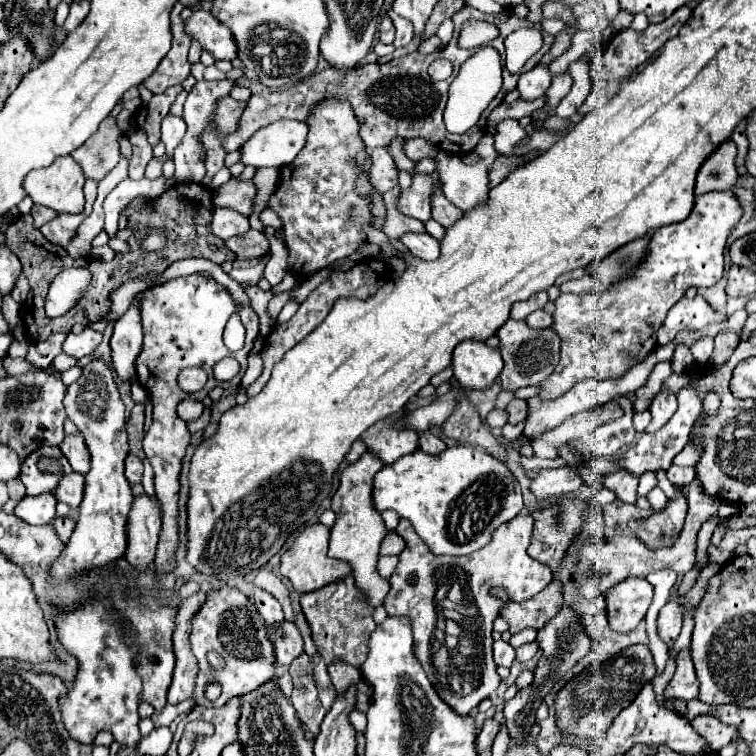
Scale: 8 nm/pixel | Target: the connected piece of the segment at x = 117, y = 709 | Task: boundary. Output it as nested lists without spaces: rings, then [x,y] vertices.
[[[92,602],[56,618],[58,640],[80,660],[72,690],[62,698],[62,720],[70,736],[80,744],[92,744],[100,730],[110,730],[118,744],[138,746],[142,738],[138,732],[138,694],[142,682],[132,668],[132,656],[138,646],[126,646],[120,640],[120,618],[106,606],[106,602]]]

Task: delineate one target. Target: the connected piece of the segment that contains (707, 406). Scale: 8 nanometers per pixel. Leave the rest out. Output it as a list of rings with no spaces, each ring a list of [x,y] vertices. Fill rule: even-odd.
[[[706,392],[706,396],[704,396],[704,412],[708,416],[718,412],[718,404],[720,404],[720,396],[716,392]]]

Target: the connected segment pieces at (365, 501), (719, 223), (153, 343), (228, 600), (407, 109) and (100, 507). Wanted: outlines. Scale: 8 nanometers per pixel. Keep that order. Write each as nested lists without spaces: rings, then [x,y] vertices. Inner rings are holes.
[[[364,452],[358,462],[350,464],[342,476],[340,476],[340,486],[336,494],[332,496],[332,510],[338,516],[334,526],[332,526],[332,536],[330,536],[330,556],[346,560],[352,568],[352,574],[356,578],[356,586],[366,592],[368,604],[378,606],[384,602],[390,584],[380,578],[376,570],[378,562],[378,550],[380,550],[380,540],[386,536],[386,526],[380,518],[380,512],[374,512],[374,498],[372,498],[372,488],[374,488],[374,476],[382,468],[382,462],[374,458],[374,454]]]
[[[732,190],[702,194],[694,200],[694,208],[686,220],[652,232],[644,262],[628,272],[622,282],[610,286],[600,296],[560,294],[554,300],[554,322],[562,336],[562,352],[554,374],[542,382],[544,392],[540,392],[540,398],[556,398],[588,376],[598,380],[620,378],[628,368],[628,362],[622,358],[624,350],[630,350],[638,358],[646,358],[656,346],[654,326],[662,324],[666,312],[684,292],[690,286],[712,286],[722,278],[724,246],[742,218],[742,212],[742,204]],[[586,326],[596,326],[598,334],[586,334]]]
[[[192,274],[186,278],[176,278],[166,284],[148,288],[138,296],[138,310],[144,328],[144,352],[140,352],[136,360],[136,374],[138,382],[146,388],[152,400],[152,426],[144,436],[142,446],[146,458],[154,468],[154,488],[162,504],[162,530],[156,552],[156,566],[160,572],[166,572],[170,570],[172,554],[178,542],[178,528],[176,528],[176,514],[178,514],[176,502],[180,490],[178,474],[182,468],[184,450],[190,444],[190,432],[186,428],[186,422],[178,416],[176,406],[192,396],[178,388],[176,376],[186,366],[200,366],[208,372],[206,388],[200,394],[194,394],[194,400],[202,400],[212,388],[222,384],[214,378],[213,366],[218,360],[230,354],[230,350],[222,342],[222,332],[230,314],[234,312],[234,302],[230,294],[214,282],[214,278]]]
[[[222,584],[218,590],[208,594],[206,604],[200,608],[196,618],[192,620],[192,634],[190,634],[192,652],[198,660],[198,678],[194,688],[194,700],[200,706],[206,708],[220,708],[234,696],[244,696],[246,692],[252,692],[254,688],[260,688],[262,684],[274,680],[278,660],[274,658],[272,644],[266,636],[266,625],[263,618],[256,612],[254,604],[236,588],[230,588]],[[216,650],[224,660],[226,666],[222,672],[210,672],[210,666],[206,662],[206,652]],[[210,682],[216,682],[222,686],[222,696],[214,702],[206,698],[206,686]]]
[[[448,44],[448,46],[446,46],[446,48],[444,48],[444,50],[442,50],[442,52],[436,52],[436,54],[430,54],[430,56],[424,56],[424,54],[420,54],[420,52],[414,52],[414,54],[410,54],[410,56],[404,56],[404,58],[400,58],[400,60],[390,60],[390,62],[386,62],[386,64],[362,64],[362,66],[358,66],[358,68],[356,68],[356,70],[354,70],[354,72],[350,72],[350,76],[348,76],[348,74],[340,74],[340,72],[336,72],[336,68],[330,68],[330,66],[328,66],[328,68],[326,68],[326,70],[322,70],[322,72],[318,72],[318,74],[314,74],[314,76],[312,76],[312,78],[308,78],[308,80],[302,80],[302,82],[300,82],[300,84],[294,84],[294,86],[290,86],[290,88],[284,88],[284,90],[266,90],[266,92],[262,92],[262,94],[254,94],[254,96],[250,96],[250,100],[248,100],[248,106],[246,106],[246,110],[244,110],[244,114],[242,114],[242,120],[240,120],[240,126],[238,126],[238,130],[236,130],[236,132],[234,132],[234,134],[230,134],[230,136],[228,136],[228,138],[226,138],[226,140],[224,140],[224,148],[226,148],[226,152],[230,153],[230,152],[234,152],[234,150],[237,150],[240,146],[242,146],[242,144],[244,144],[244,142],[246,142],[246,140],[248,140],[248,138],[250,138],[250,136],[252,136],[252,134],[254,134],[254,132],[256,132],[256,130],[258,130],[258,128],[264,128],[264,126],[266,126],[266,124],[272,124],[272,122],[276,122],[276,120],[308,120],[308,116],[310,116],[310,112],[314,112],[314,108],[316,108],[316,106],[318,106],[318,104],[320,104],[320,102],[322,102],[322,100],[326,100],[326,98],[338,98],[338,100],[346,100],[346,102],[350,102],[350,104],[352,104],[352,110],[354,110],[354,114],[356,114],[356,120],[358,120],[358,124],[360,124],[360,136],[362,136],[362,140],[364,140],[364,144],[366,144],[366,148],[368,148],[368,152],[370,152],[370,150],[372,150],[372,148],[378,148],[378,146],[388,146],[388,144],[390,144],[390,142],[392,142],[392,140],[396,140],[396,138],[402,138],[402,140],[408,140],[408,138],[416,138],[416,136],[420,136],[420,138],[426,138],[426,140],[430,140],[430,142],[434,142],[434,144],[436,144],[436,146],[442,146],[442,150],[446,150],[446,152],[452,152],[452,154],[456,154],[456,156],[464,156],[470,152],[472,152],[472,150],[474,150],[474,146],[476,146],[476,144],[478,144],[478,141],[481,137],[480,134],[478,134],[478,132],[476,130],[484,130],[486,127],[486,121],[488,119],[488,116],[490,114],[490,112],[492,112],[492,110],[494,110],[494,108],[496,108],[496,106],[498,106],[499,104],[501,104],[504,100],[504,94],[506,94],[506,92],[508,92],[508,90],[514,90],[514,86],[516,86],[516,80],[518,80],[518,76],[520,76],[520,74],[522,74],[525,71],[530,70],[531,68],[533,68],[534,66],[536,66],[539,63],[539,54],[535,54],[533,57],[531,57],[525,64],[525,66],[523,66],[524,70],[521,71],[519,74],[510,74],[510,72],[506,72],[506,68],[504,68],[504,78],[506,78],[506,86],[502,86],[502,90],[500,90],[500,92],[497,94],[496,98],[490,103],[490,105],[488,106],[488,108],[486,108],[486,110],[484,110],[484,112],[482,112],[481,117],[480,117],[480,121],[477,123],[476,126],[474,126],[474,128],[472,128],[472,130],[470,130],[470,132],[466,132],[466,134],[464,134],[464,136],[460,136],[460,134],[450,134],[450,132],[448,132],[448,130],[446,129],[446,126],[444,126],[444,120],[442,120],[442,112],[444,112],[444,106],[446,106],[446,102],[448,99],[448,86],[450,86],[450,82],[452,82],[452,78],[448,78],[448,80],[442,80],[442,82],[434,82],[434,80],[432,80],[432,78],[430,78],[430,76],[428,76],[428,72],[426,72],[426,68],[428,68],[428,66],[430,66],[430,62],[432,62],[432,60],[436,60],[436,58],[450,58],[450,60],[466,60],[466,58],[468,58],[468,56],[470,56],[470,54],[472,54],[472,52],[470,52],[470,50],[460,50],[460,48],[458,48],[458,46],[454,46],[454,44]]]
[[[94,358],[82,366],[82,376],[68,386],[64,396],[66,416],[78,426],[90,452],[90,472],[86,474],[84,500],[80,504],[80,516],[76,530],[70,536],[62,556],[50,566],[54,582],[74,580],[76,572],[92,566],[116,560],[126,552],[126,516],[132,504],[132,490],[124,478],[124,458],[128,456],[126,416],[124,402],[120,400],[110,366],[102,358]]]

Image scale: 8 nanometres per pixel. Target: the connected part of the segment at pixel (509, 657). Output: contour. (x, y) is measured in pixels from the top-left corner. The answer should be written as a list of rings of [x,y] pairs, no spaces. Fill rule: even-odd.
[[[504,640],[494,642],[494,662],[498,666],[510,666],[514,662],[514,658],[516,658],[516,650],[508,642],[504,642]]]

